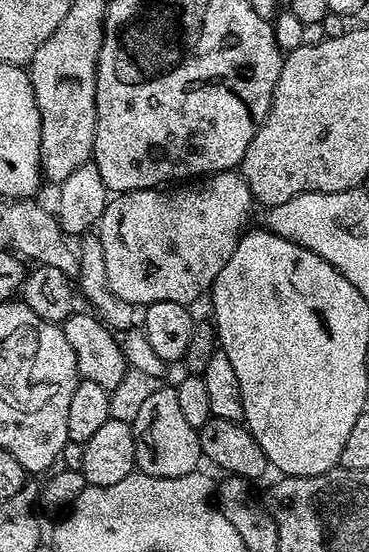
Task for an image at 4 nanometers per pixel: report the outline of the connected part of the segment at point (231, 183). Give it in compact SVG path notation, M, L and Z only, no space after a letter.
M238 171L212 173L181 187L159 187L117 194L107 200L104 215L96 226L103 245L108 287L120 299L135 307L161 301L189 306L190 301L196 300L205 289L207 292L213 286L216 275L224 271L224 263L232 259L232 251L236 251L236 243L247 228L250 205L254 204L248 183Z

